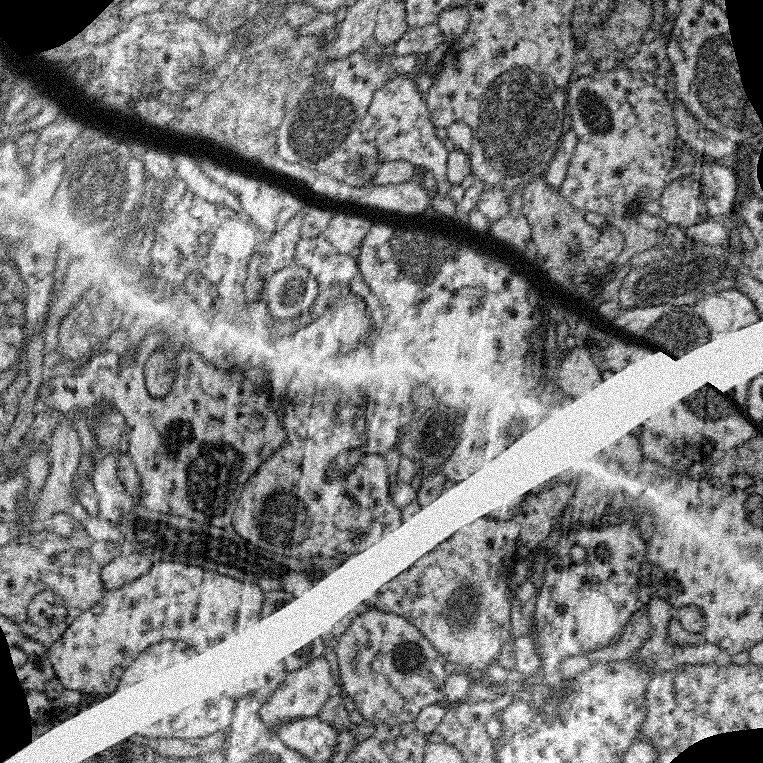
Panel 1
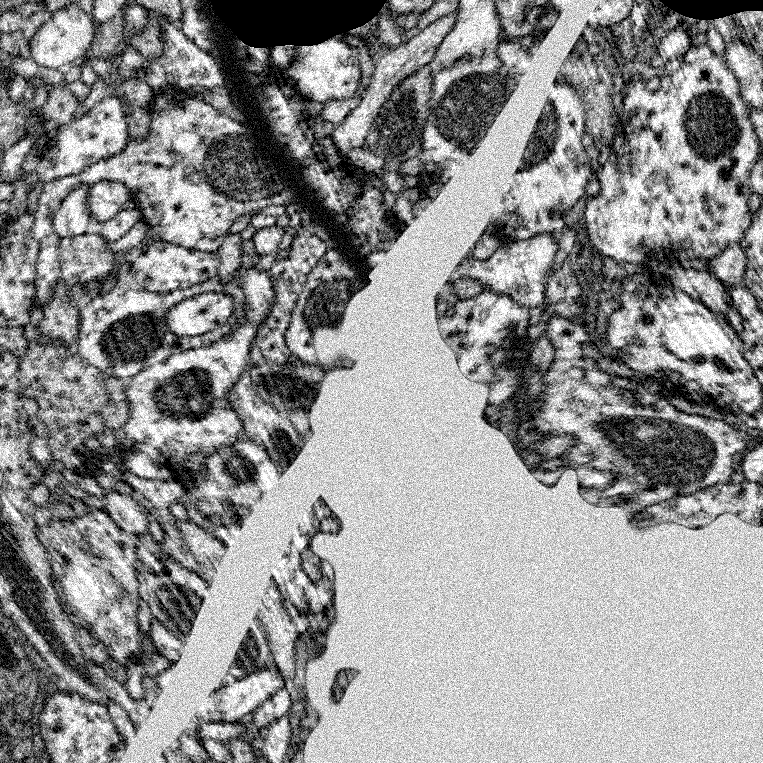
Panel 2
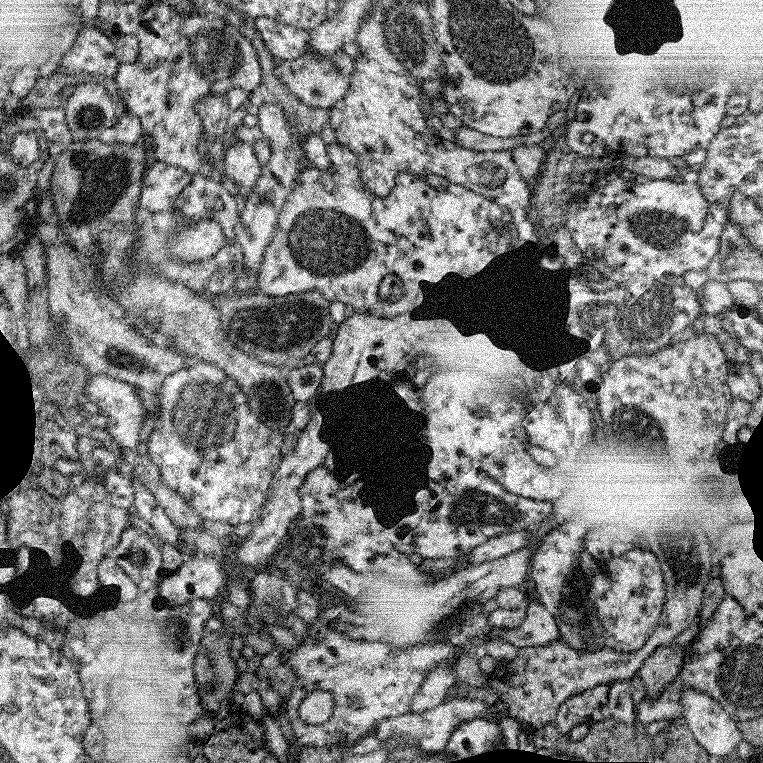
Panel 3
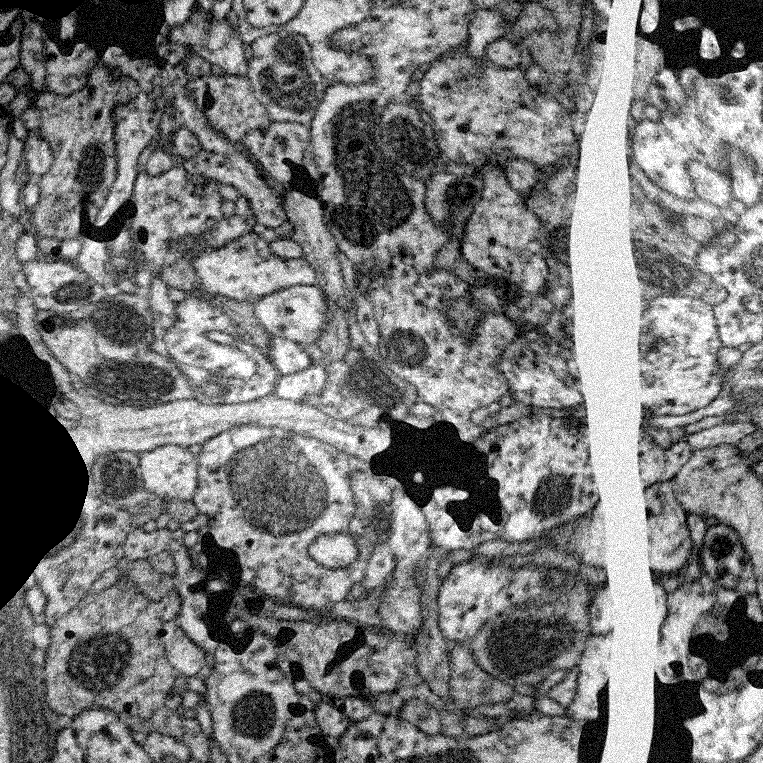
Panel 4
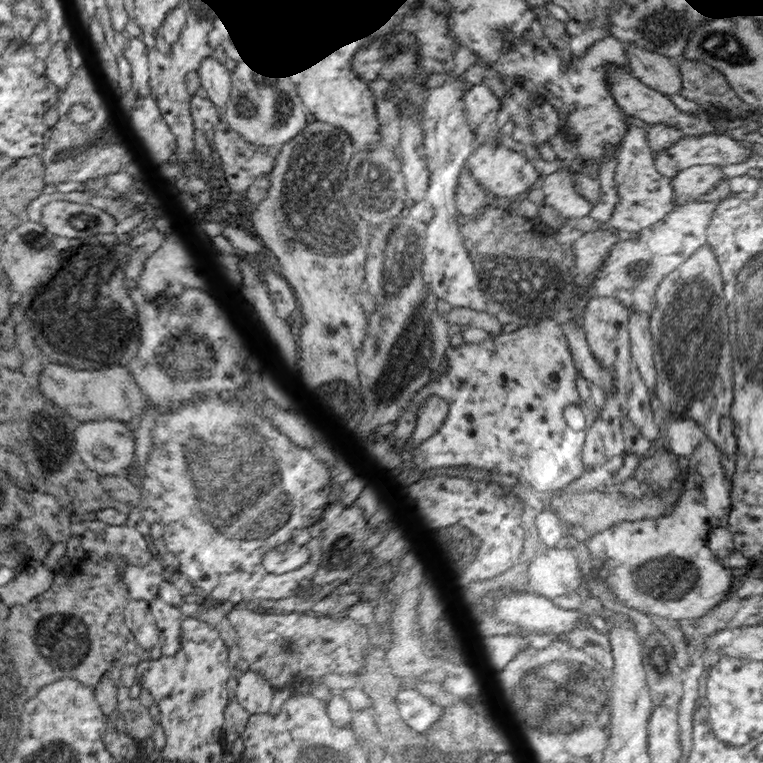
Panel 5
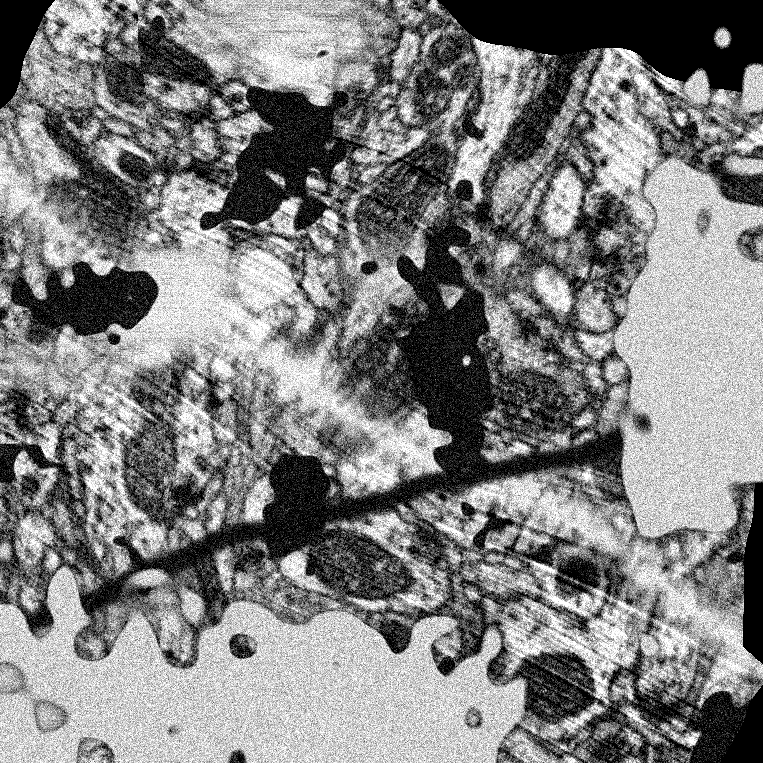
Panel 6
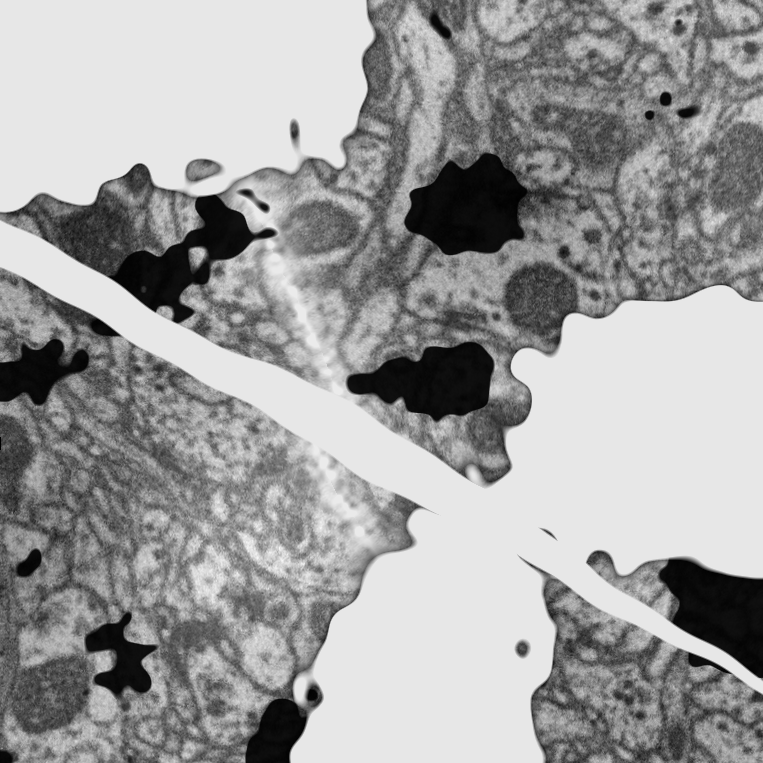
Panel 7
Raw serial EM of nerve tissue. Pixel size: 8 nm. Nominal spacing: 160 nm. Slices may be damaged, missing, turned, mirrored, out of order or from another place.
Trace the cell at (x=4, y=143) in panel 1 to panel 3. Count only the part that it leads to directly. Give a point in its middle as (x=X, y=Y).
(x=202, y=577)

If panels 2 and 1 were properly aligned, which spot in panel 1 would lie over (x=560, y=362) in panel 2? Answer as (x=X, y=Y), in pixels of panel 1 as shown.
(x=538, y=504)

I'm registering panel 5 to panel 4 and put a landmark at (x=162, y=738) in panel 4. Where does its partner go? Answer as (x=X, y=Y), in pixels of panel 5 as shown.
(x=121, y=722)

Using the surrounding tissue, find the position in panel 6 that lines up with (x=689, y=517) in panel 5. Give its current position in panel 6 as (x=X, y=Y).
(x=604, y=625)

